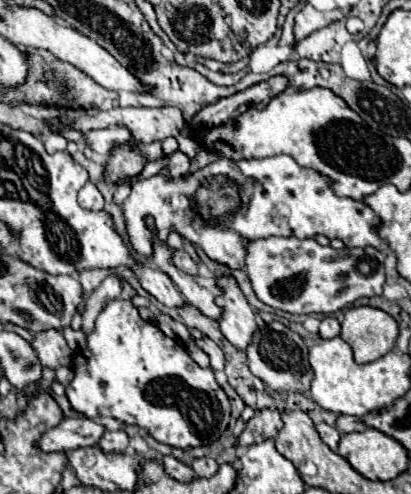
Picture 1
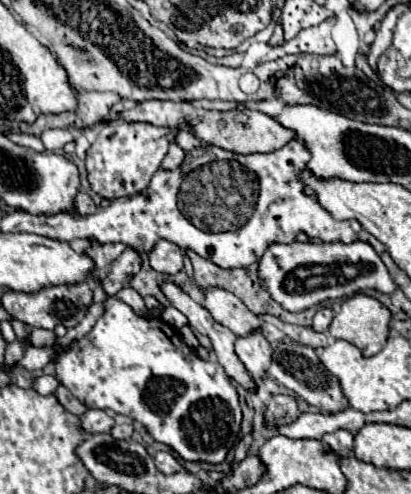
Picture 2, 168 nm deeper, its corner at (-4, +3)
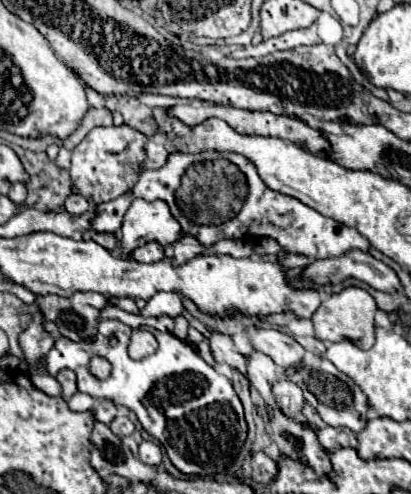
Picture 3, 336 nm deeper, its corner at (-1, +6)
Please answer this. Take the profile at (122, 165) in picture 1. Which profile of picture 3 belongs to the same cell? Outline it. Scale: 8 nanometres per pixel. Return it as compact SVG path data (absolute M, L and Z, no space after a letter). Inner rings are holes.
M127 124L93 128L81 140L81 144L73 150L71 168L69 168L73 186L89 202L95 202L95 204L111 202L111 200L123 196L137 184L139 174L145 170L145 166L143 166L143 162L147 158L145 142L147 142L147 136Z

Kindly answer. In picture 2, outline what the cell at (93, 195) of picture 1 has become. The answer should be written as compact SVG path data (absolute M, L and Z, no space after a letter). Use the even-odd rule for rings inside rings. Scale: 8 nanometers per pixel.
M78 193L76 199L74 199L74 205L76 205L76 211L82 213L82 215L86 215L86 213L96 213L96 211L98 211L96 203L94 203L86 193Z

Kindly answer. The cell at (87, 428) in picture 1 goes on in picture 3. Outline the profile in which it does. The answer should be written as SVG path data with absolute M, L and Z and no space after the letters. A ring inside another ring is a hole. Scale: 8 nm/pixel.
M99 400L97 406L91 410L95 420L97 422L103 422L103 424L111 424L111 420L115 418L115 412L117 412L117 406L111 404L109 400Z

